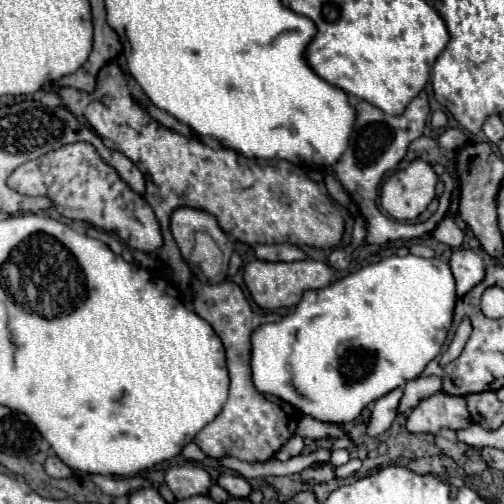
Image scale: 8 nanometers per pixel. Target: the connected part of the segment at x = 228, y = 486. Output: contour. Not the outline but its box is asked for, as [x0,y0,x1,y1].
[218,473,252,497]

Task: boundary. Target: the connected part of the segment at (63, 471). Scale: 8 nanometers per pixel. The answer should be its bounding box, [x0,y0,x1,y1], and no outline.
[44,455,72,479]

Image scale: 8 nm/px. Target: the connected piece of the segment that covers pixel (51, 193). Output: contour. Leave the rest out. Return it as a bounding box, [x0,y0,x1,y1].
[8,143,162,251]

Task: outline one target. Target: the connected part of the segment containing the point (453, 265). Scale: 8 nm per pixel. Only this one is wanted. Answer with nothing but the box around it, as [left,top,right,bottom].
[450,249,486,297]

